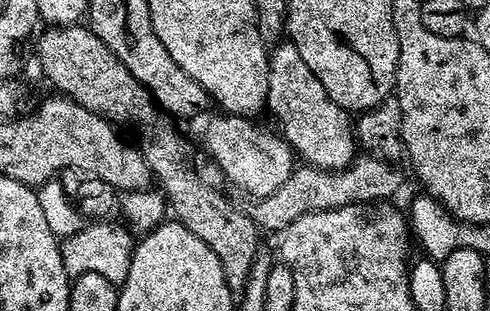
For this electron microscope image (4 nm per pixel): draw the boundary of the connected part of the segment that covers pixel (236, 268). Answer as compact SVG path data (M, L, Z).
M79 23L53 25L45 29L46 32L41 38L39 35L36 47L38 46L38 60L45 76L57 87L55 89L59 93L69 96L86 110L101 116L103 120L116 126L133 124L140 131L139 150L158 184L160 180L161 186L159 185L159 187L166 197L166 204L171 215L173 212L176 215L173 217L178 223L186 226L186 230L190 230L190 234L198 234L198 238L202 238L202 242L206 242L206 246L210 246L210 250L214 250L214 254L218 254L218 262L222 262L222 274L226 274L226 286L230 286L233 294L243 293L250 274L250 266L254 266L254 258L261 247L261 229L256 227L251 215L245 209L243 212L242 209L235 208L214 185L207 184L200 177L200 172L196 169L196 156L192 153L191 146L172 129L171 122L173 123L173 121L171 119L168 119L169 121L160 120L162 112L153 99L152 93L144 88L138 78L134 78L134 74L130 74L130 70L126 70L126 66L116 57L116 53L106 46L106 42L102 42L102 38L98 38L92 32L91 27L80 27Z

